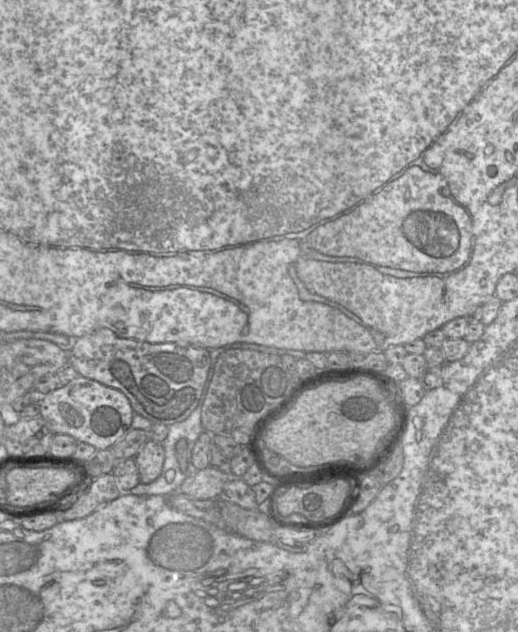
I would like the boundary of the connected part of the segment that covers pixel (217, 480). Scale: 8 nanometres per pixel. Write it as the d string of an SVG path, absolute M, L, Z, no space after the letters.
M209 466L186 478L179 491L196 499L223 497L224 485L229 477L219 468Z

